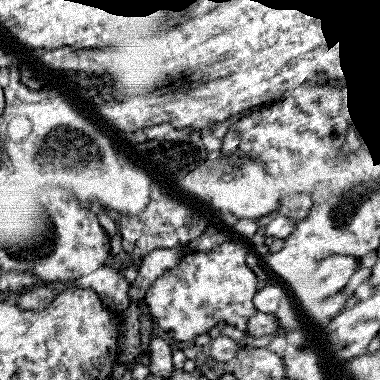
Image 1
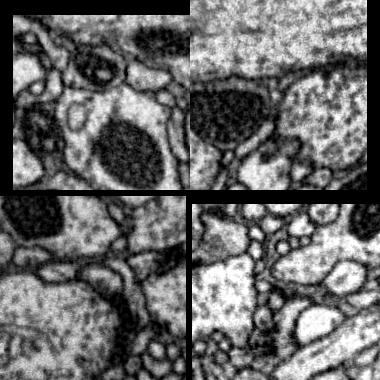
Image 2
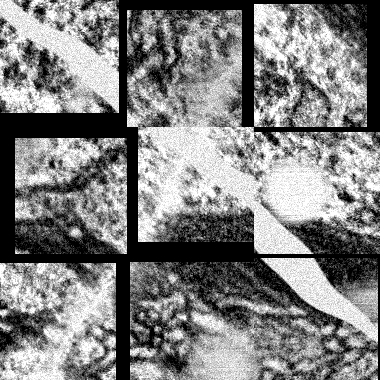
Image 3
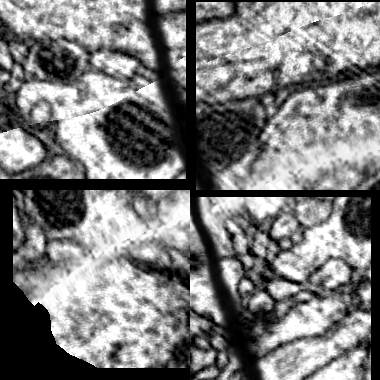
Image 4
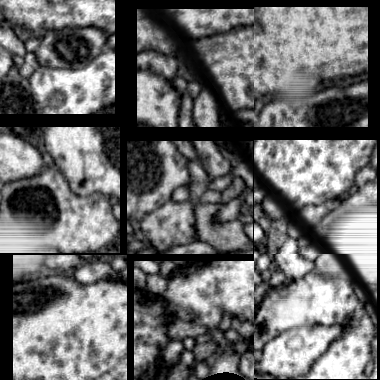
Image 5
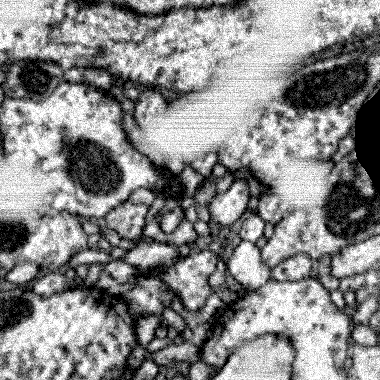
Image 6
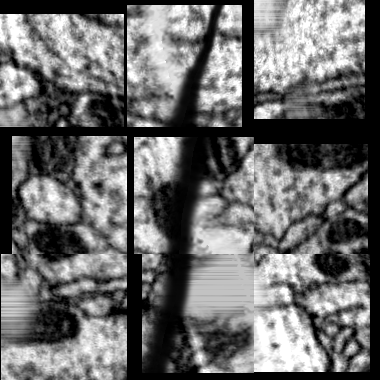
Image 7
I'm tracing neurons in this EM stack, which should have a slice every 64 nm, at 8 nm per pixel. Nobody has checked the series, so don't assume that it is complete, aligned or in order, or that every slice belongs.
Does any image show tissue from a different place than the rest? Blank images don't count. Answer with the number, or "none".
3

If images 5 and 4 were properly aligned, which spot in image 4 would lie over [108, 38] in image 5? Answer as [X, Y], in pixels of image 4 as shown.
[89, 57]

